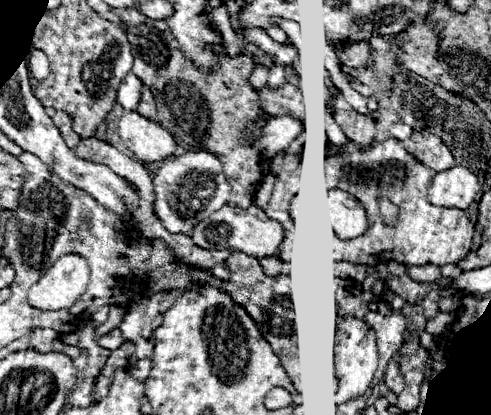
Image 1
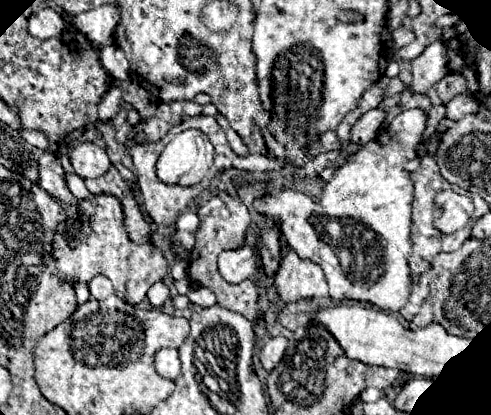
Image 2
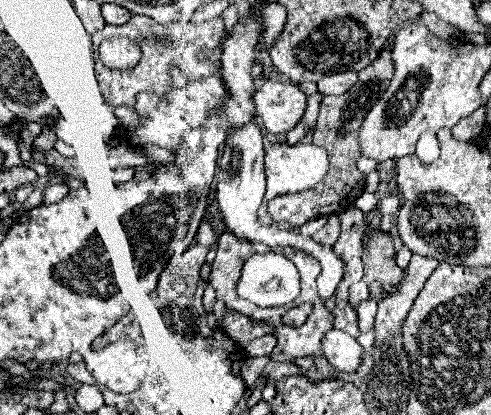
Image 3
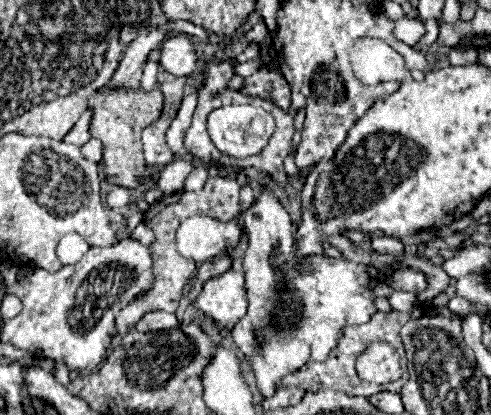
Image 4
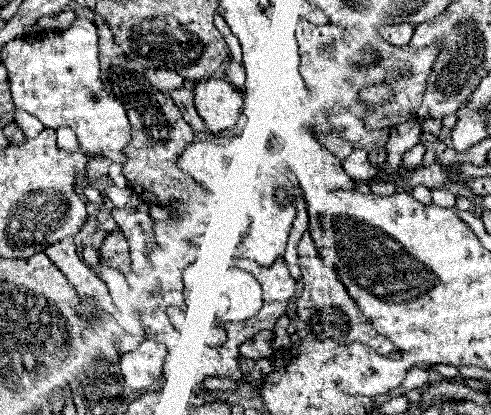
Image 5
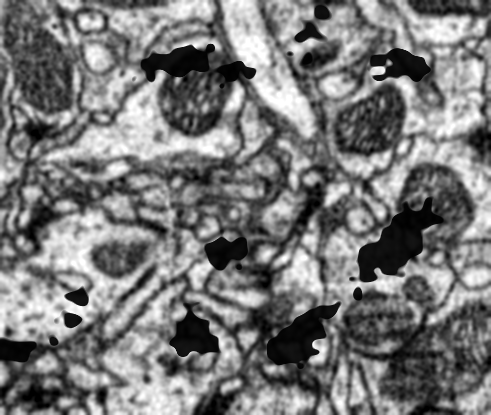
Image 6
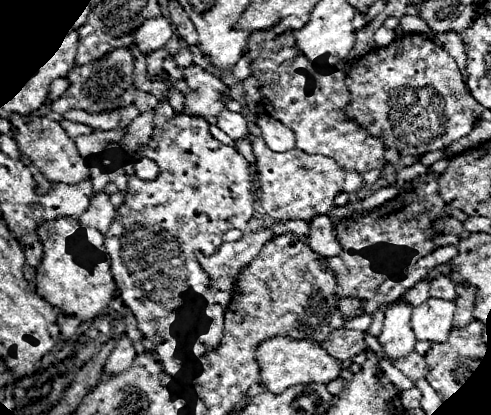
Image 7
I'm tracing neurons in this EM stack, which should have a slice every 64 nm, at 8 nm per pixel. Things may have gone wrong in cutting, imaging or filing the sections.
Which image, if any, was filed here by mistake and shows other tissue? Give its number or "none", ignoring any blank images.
7

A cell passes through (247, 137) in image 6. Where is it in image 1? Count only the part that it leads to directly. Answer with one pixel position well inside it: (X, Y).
(150, 142)

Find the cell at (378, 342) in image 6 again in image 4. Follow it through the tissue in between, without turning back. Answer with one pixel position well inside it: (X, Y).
(117, 116)

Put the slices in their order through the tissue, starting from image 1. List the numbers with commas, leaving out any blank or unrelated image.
1, 5, 3, 4, 2, 6

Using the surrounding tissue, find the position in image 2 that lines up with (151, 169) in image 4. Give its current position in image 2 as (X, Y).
(155, 254)

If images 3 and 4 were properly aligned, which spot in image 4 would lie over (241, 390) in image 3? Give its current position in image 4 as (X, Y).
(277, 20)

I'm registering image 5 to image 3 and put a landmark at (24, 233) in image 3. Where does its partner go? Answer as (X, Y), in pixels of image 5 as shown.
(463, 239)

